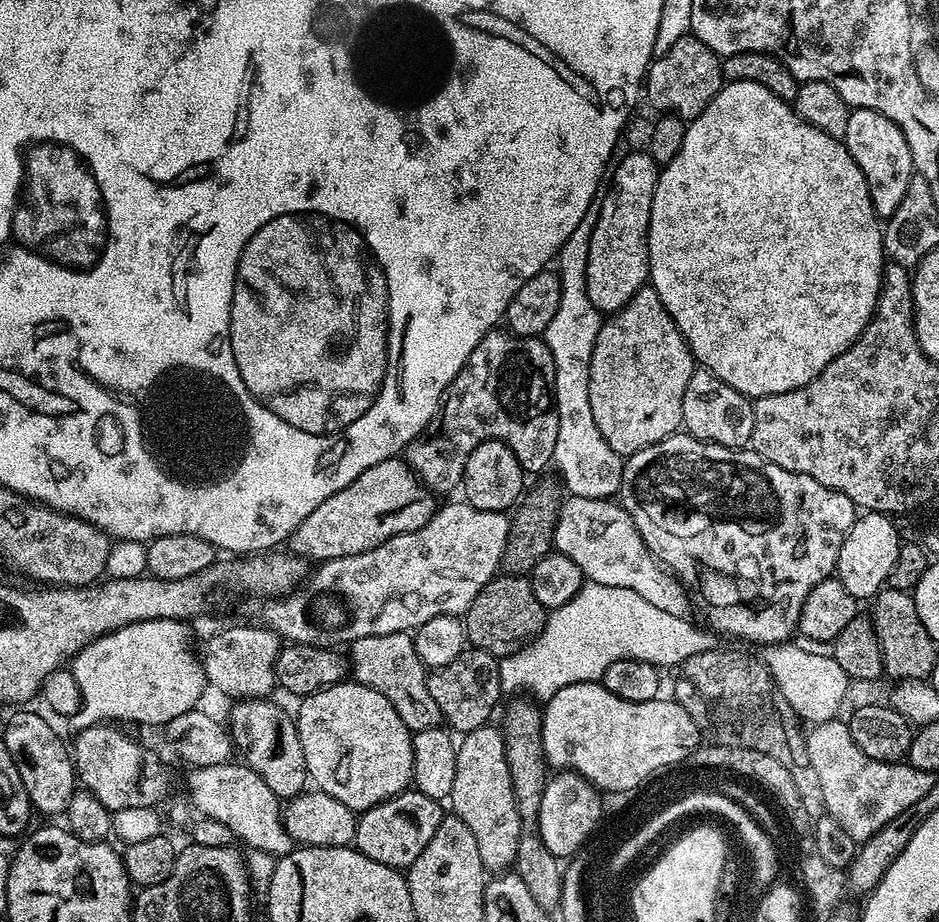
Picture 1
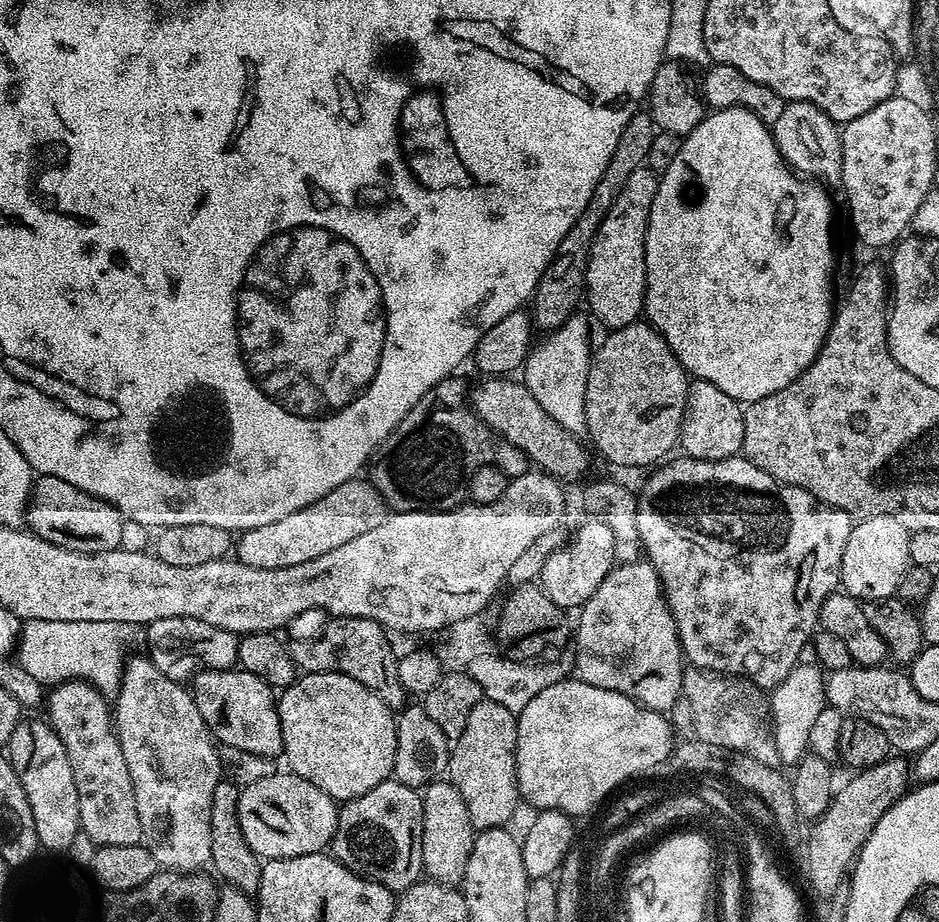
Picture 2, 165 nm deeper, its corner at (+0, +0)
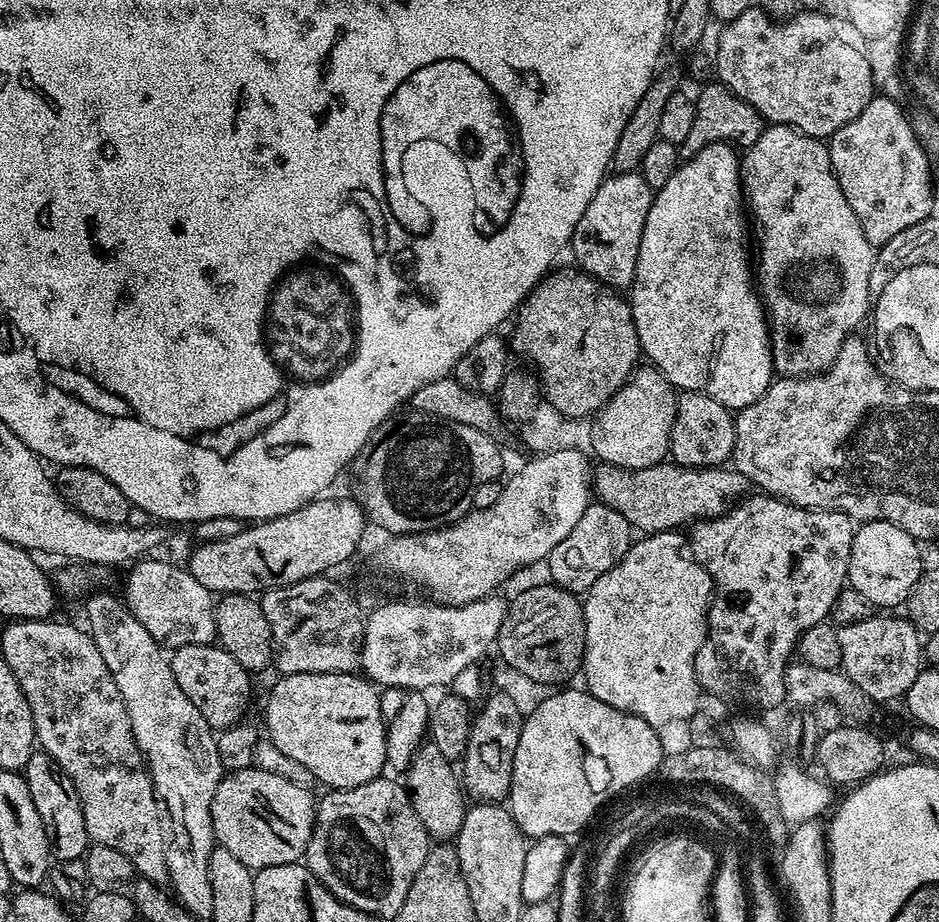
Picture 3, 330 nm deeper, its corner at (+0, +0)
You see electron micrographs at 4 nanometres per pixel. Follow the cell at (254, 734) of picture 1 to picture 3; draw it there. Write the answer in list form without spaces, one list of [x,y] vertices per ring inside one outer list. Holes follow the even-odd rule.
[[[187,644],[175,649],[170,656],[174,678],[190,702],[198,708],[213,730],[223,730],[234,724],[239,724],[248,715],[248,703],[252,700],[253,677],[243,668],[225,648],[211,644]]]

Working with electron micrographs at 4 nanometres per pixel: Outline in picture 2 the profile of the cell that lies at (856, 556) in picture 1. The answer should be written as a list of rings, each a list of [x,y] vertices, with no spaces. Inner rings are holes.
[[[866,516],[857,519],[850,530],[846,551],[842,553],[840,582],[843,591],[861,602],[893,599],[910,567],[909,530],[889,516]]]

